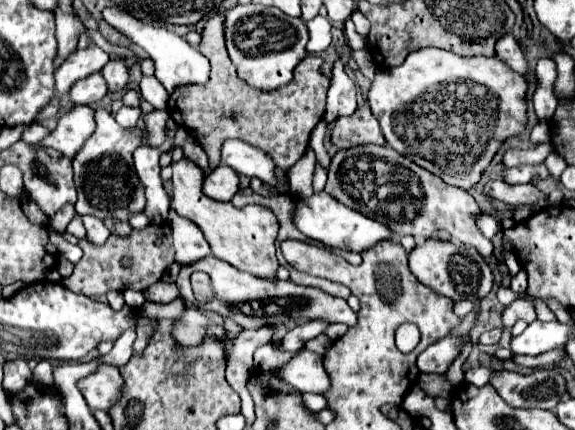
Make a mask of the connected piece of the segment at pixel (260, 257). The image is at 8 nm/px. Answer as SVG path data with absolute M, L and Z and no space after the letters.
M182 158L178 162L172 162L172 200L170 208L182 216L198 224L198 228L204 232L212 254L228 264L232 264L238 270L250 272L260 278L274 278L274 272L278 268L276 260L276 248L274 240L278 234L278 220L276 216L264 208L264 206L244 206L244 208L234 208L230 202L216 202L210 200L202 192L202 182L204 182L204 172L190 162L188 158Z

